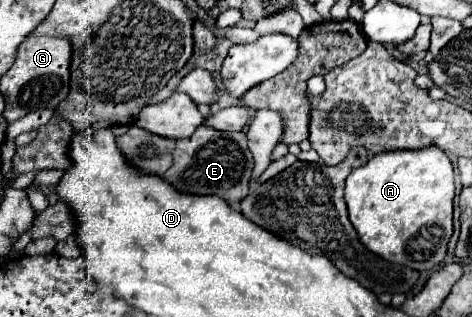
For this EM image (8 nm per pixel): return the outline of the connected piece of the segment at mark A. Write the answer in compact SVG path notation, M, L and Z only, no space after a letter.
M426 148L418 152L386 152L376 154L366 166L356 168L346 178L346 204L350 222L356 228L360 242L392 264L402 264L412 270L434 270L446 258L446 248L454 232L454 168L440 148Z

